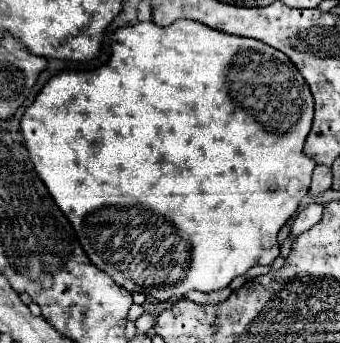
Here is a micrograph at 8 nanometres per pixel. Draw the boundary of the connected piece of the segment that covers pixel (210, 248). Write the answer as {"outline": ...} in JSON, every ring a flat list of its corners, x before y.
{"outline":[[152,21,120,27,112,33,110,57,104,65,88,71,62,71,36,95,34,103,20,119,20,133,28,155,42,183,50,191,56,205,72,223,82,249,90,261,108,273,120,287,152,295,156,299,184,297,188,291,212,293,230,285,238,275,244,275,252,265,270,265,278,257,276,235,282,225,296,213,302,197,310,187,310,177,316,163,302,153,304,139,312,127,312,93,294,63,278,49,248,37,218,33,198,21,174,21,168,27,158,27]]}

